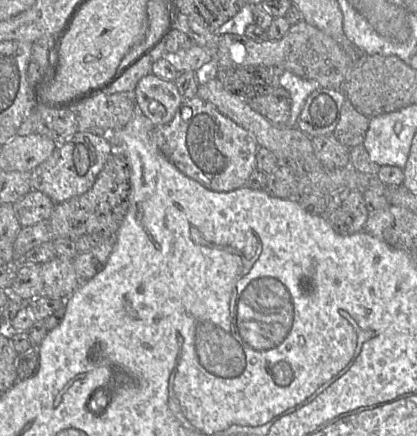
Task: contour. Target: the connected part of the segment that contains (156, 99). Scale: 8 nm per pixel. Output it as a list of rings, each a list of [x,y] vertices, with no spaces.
[[[152,72],[138,81],[132,97],[138,111],[154,126],[165,125],[172,121],[183,102],[174,82],[158,78]]]

